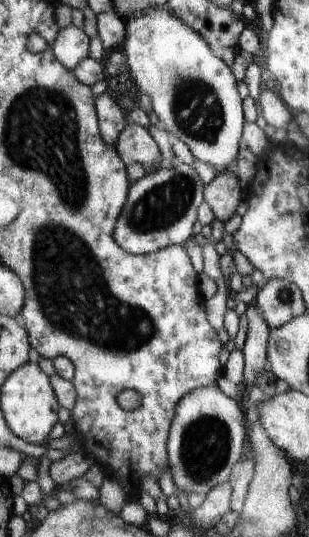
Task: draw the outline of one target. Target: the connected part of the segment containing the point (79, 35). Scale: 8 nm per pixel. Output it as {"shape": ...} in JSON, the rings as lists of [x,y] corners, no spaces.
{"shape":[[[72,24],[59,30],[51,47],[60,64],[73,71],[82,59],[89,56],[90,39],[83,30]]]}

